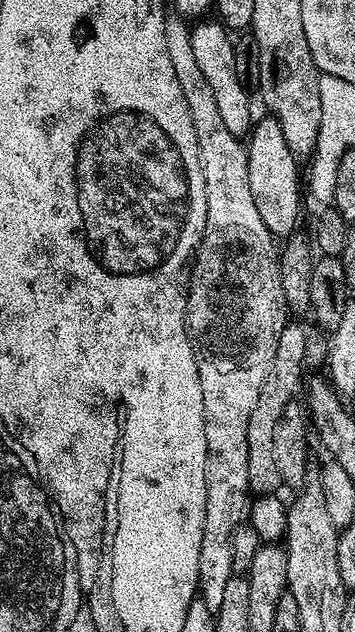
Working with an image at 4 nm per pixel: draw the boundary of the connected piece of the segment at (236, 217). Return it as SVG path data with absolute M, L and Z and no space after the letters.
M172 16L164 23L166 28L166 53L170 55L170 64L174 64L174 76L178 76L178 84L182 87L182 96L186 96L186 108L190 108L190 120L194 120L194 132L198 140L198 152L202 164L202 176L206 184L206 228L204 235L200 237L200 244L194 251L194 261L190 266L190 277L186 282L186 301L184 304L184 323L188 326L188 339L192 342L192 350L196 354L198 364L198 376L202 384L202 404L204 405L204 427L206 428L206 520L202 523L202 549L198 555L198 576L200 584L198 587L199 597L204 599L206 608L215 612L222 608L222 595L226 584L234 577L232 570L236 566L236 558L232 555L232 537L240 526L240 521L245 521L246 511L250 506L250 491L248 489L248 477L250 476L250 463L246 453L246 427L250 425L250 412L254 412L254 404L258 401L258 392L262 388L262 380L266 380L266 372L270 372L270 364L274 361L274 352L278 349L278 338L282 336L282 328L290 320L290 311L286 304L286 292L282 292L282 276L280 275L280 252L272 233L262 224L262 216L258 216L258 207L254 204L254 196L250 193L250 168L248 167L248 151L245 143L226 128L222 116L218 113L218 107L214 100L210 83L206 81L206 75L194 57L194 44L190 26L183 17Z

